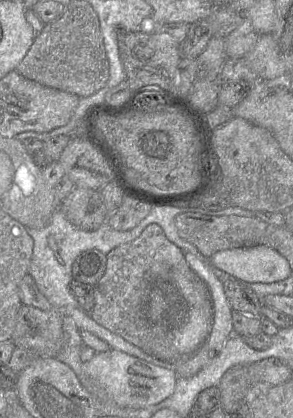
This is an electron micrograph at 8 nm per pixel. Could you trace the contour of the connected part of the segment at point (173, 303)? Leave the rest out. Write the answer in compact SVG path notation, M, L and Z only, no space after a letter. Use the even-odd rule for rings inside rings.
M151 224L147 226L138 238L135 240L119 245L112 249L107 255L106 270L103 277L100 279L98 284L94 287L95 289L95 305L90 313L90 316L101 326L108 329L110 332L117 334L124 338L126 341L137 346L148 355L155 357L161 361L168 363L183 362L188 359L191 355L181 355L177 348L175 348L175 329L180 328L183 323L189 318L189 306L207 306L208 300L211 307L211 327L213 322L213 305L212 299L208 290L208 286L188 265L185 259L185 252L177 247L174 243L168 240L163 229L158 224Z

